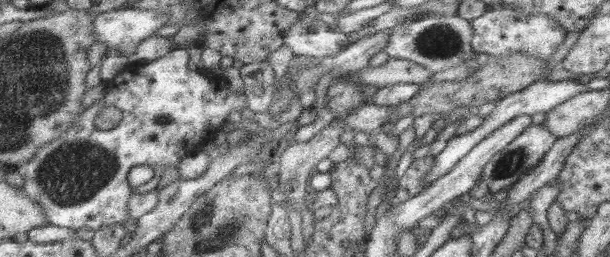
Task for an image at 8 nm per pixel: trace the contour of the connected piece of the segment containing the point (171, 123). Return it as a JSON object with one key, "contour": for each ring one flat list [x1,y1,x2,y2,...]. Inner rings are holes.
{"contour":[[186,44,138,67,136,72,125,70,109,83,106,95,87,108,70,130,43,146,28,164,17,169,25,178,25,192,43,206,50,224,75,230,89,227,97,232,103,227,123,223,129,219,129,199,133,192,147,193,157,189,167,167,173,165,178,168,185,156,194,154,209,141,214,141,224,129,223,125,228,122,227,117,231,116,231,112,237,110,240,113,243,106,247,106,247,96,243,95,243,88,235,90,227,83,226,77,191,67,189,58,191,55],[109,106,121,108,124,118,113,130,98,130,97,116],[143,165,154,170,154,177,139,188,133,189,129,184,129,170]]}

